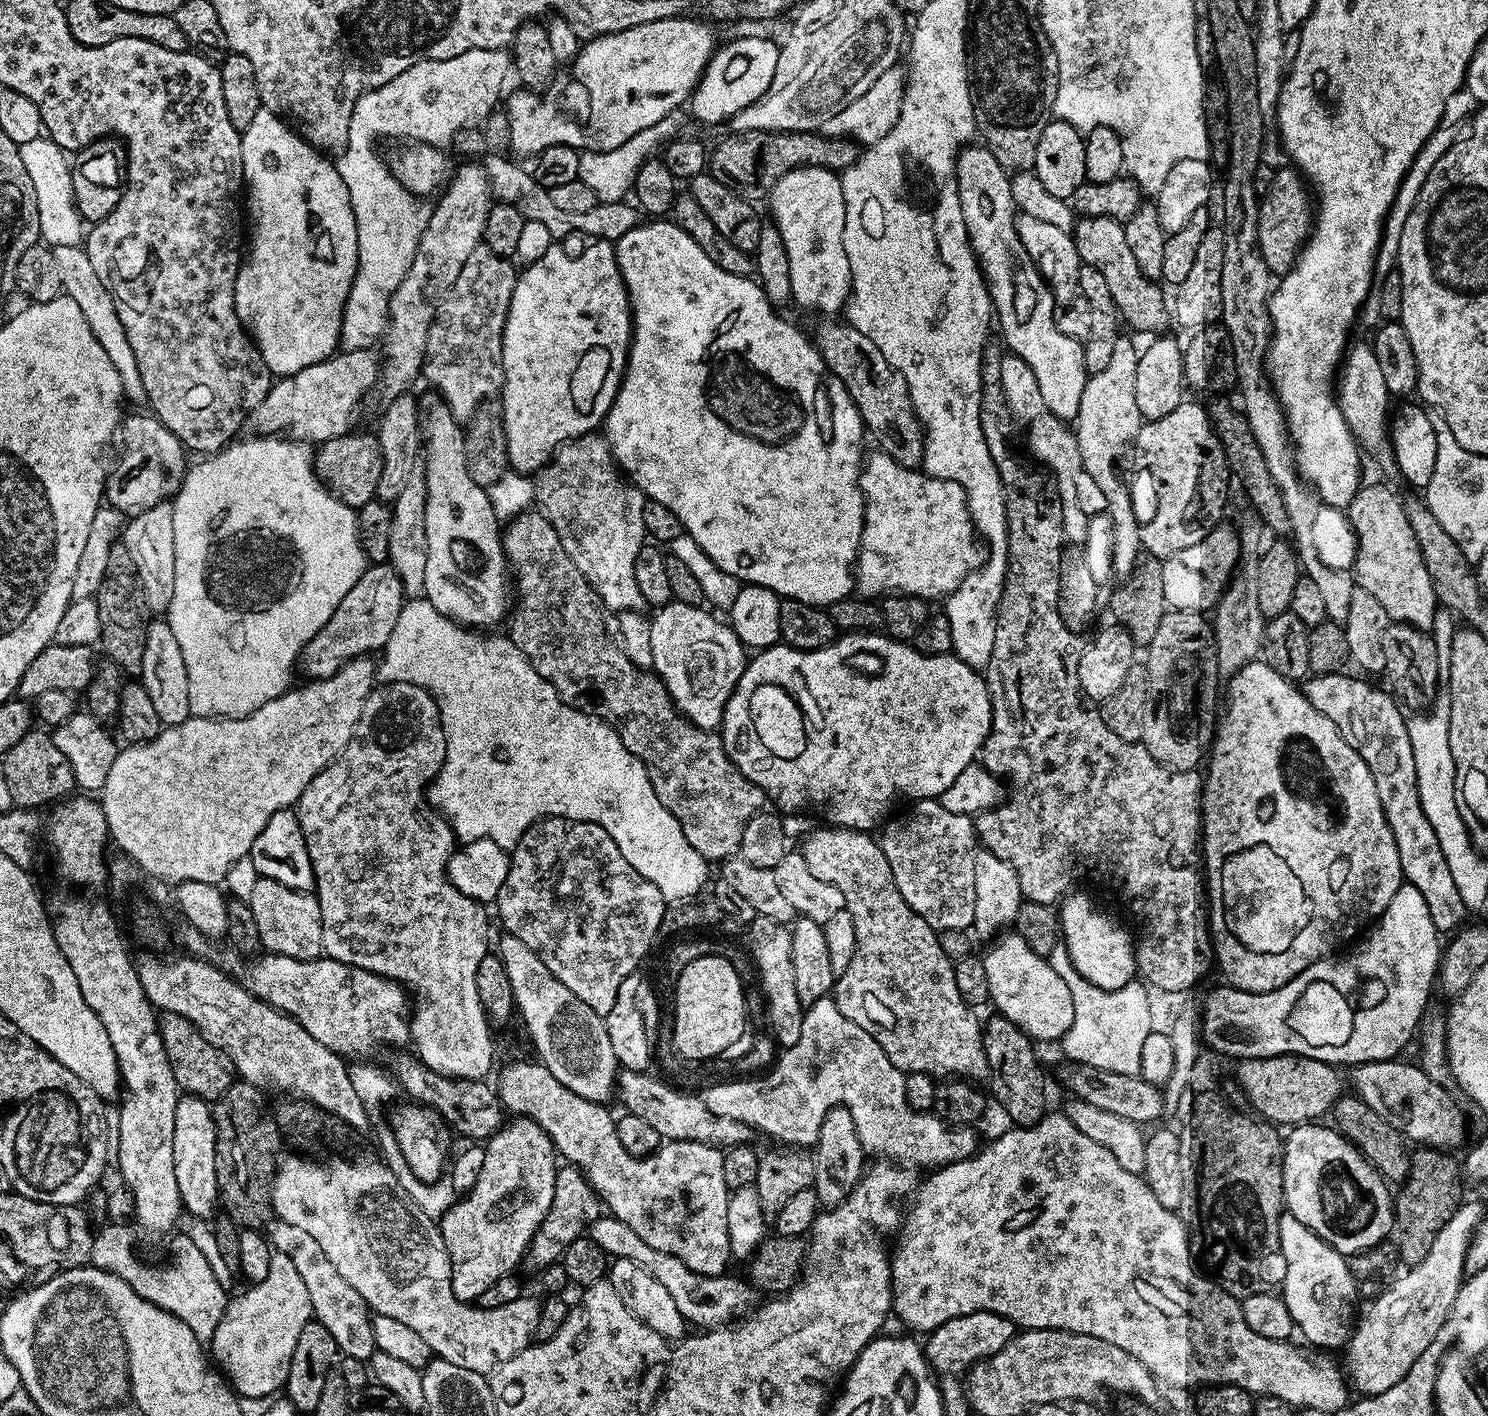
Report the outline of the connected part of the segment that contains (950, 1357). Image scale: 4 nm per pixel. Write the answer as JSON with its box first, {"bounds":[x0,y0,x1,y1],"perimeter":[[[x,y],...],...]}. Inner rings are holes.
{"bounds":[923,1312,1018,1377],"perimeter":[[[975,1312],[962,1314],[962,1318],[950,1318],[950,1322],[942,1322],[933,1332],[927,1333],[928,1344],[923,1345],[924,1354],[937,1377],[960,1376],[963,1377],[972,1365],[987,1356],[998,1354],[1006,1342],[1015,1338],[1018,1329],[1002,1314],[993,1312]]]}

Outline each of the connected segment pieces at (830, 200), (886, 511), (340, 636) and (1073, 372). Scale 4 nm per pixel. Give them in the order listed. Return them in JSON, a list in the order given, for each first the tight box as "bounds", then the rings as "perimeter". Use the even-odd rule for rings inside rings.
[{"bounds":[770,168,852,314],"perimeter":[[[795,168],[778,178],[770,193],[771,200],[771,219],[782,234],[782,242],[786,242],[786,258],[790,258],[793,301],[804,308],[836,314],[832,312],[839,308],[841,311],[852,294],[850,262],[844,245],[846,206],[840,176],[830,168]]]},{"bounds":[854,450,982,602],"perimeter":[[[881,450],[869,451],[860,469],[860,493],[864,496],[864,529],[860,539],[860,552],[856,556],[854,569],[854,584],[859,595],[864,598],[880,598],[885,594],[900,593],[905,596],[918,596],[921,600],[935,602],[936,599],[946,598],[957,588],[961,582],[976,571],[982,563],[982,548],[976,545],[977,537],[974,535],[972,515],[968,509],[968,495],[958,486],[958,482],[950,482],[942,478],[934,478],[923,470],[907,468],[890,458],[887,453]]]},{"bounds":[299,564,406,681],"perimeter":[[[372,564],[365,567],[362,578],[338,602],[338,610],[330,614],[330,622],[306,642],[300,651],[299,667],[304,667],[304,672],[309,681],[325,680],[330,678],[351,660],[367,657],[369,654],[379,653],[386,646],[394,625],[398,622],[398,614],[402,614],[402,606],[406,603],[406,593],[398,574],[391,564]],[[376,652],[376,653],[372,653]]]},{"bounds":[956,146,1090,421],"perimeter":[[[986,146],[976,147],[960,149],[956,157],[956,185],[968,243],[984,273],[988,295],[992,297],[994,320],[998,328],[1000,324],[1000,332],[1004,335],[1003,347],[1034,370],[1038,390],[1042,390],[1042,399],[1052,413],[1059,420],[1075,421],[1078,402],[1082,402],[1082,390],[1090,375],[1084,368],[1083,343],[1058,330],[1058,307],[1052,301],[1049,281],[1041,276],[1016,229],[1018,213],[1008,169],[1002,167]]]}]

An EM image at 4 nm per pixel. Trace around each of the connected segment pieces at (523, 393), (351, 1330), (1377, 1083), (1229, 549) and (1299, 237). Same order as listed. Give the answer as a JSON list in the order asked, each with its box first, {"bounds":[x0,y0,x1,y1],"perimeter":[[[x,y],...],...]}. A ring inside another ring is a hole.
[{"bounds":[499,239,632,474],"perimeter":[[[593,239],[577,256],[567,256],[554,246],[538,258],[538,262],[527,265],[517,275],[514,294],[510,298],[510,310],[504,327],[502,338],[502,366],[504,367],[504,386],[499,397],[500,407],[504,413],[504,429],[506,430],[506,446],[508,447],[508,463],[511,471],[525,474],[535,474],[552,458],[553,452],[561,444],[579,436],[595,433],[603,425],[610,406],[620,389],[624,378],[624,370],[628,367],[628,349],[632,347],[632,307],[628,301],[628,291],[616,261],[616,250],[613,241]]]},{"bounds":[270,1220,378,1361],"perimeter":[[[276,1220],[270,1230],[273,1249],[286,1254],[290,1262],[294,1262],[298,1274],[302,1274],[302,1282],[306,1282],[306,1290],[310,1294],[313,1317],[319,1324],[326,1326],[326,1330],[330,1330],[337,1349],[344,1356],[371,1361],[372,1355],[378,1351],[372,1325],[374,1316],[362,1294],[358,1294],[358,1290],[354,1290],[354,1286],[350,1286],[350,1282],[346,1282],[346,1278],[342,1278],[338,1270],[334,1270],[330,1258],[326,1258],[326,1253],[322,1251],[322,1246],[318,1246],[318,1242],[314,1242],[312,1235],[306,1234],[306,1230],[290,1226],[290,1222],[285,1220]]]},{"bounds":[1351,1058,1464,1150],"perimeter":[[[1404,1058],[1375,1060],[1357,1064],[1351,1069],[1351,1091],[1360,1097],[1370,1110],[1374,1110],[1390,1126],[1401,1128],[1409,1141],[1429,1148],[1456,1150],[1464,1140],[1464,1116],[1458,1105],[1452,1101],[1451,1091],[1430,1082],[1430,1078],[1420,1069],[1419,1063],[1407,1064]]]},{"bounds":[1162,526,1241,612],"perimeter":[[[1217,526],[1194,546],[1178,550],[1162,566],[1162,590],[1169,609],[1177,612],[1203,612],[1215,609],[1225,588],[1241,562],[1240,540],[1237,529]]]},{"bounds":[1258,166,1314,274],"perimeter":[[[1282,166],[1276,168],[1274,182],[1270,182],[1270,190],[1260,197],[1258,210],[1258,242],[1262,258],[1269,272],[1283,274],[1292,269],[1304,241],[1308,239],[1314,227],[1314,200],[1310,195],[1309,185],[1295,167]]]}]

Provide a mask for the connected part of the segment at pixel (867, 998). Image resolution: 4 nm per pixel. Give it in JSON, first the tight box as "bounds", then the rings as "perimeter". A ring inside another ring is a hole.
{"bounds":[802,826,988,1082],"perimeter":[[[835,826],[820,827],[824,828],[814,829],[804,840],[804,845],[802,845],[804,861],[806,866],[810,866],[810,874],[814,874],[814,878],[822,878],[822,882],[836,884],[838,890],[842,890],[844,906],[847,908],[850,918],[854,918],[854,934],[856,935],[854,958],[850,958],[850,966],[846,966],[846,970],[835,977],[834,999],[837,1010],[846,1014],[846,1018],[850,1018],[850,1022],[862,1026],[862,1030],[866,1030],[866,1034],[870,1034],[870,1038],[874,1038],[874,1042],[878,1042],[878,1046],[882,1046],[882,1050],[886,1050],[886,1058],[890,1058],[890,1062],[894,1062],[894,1066],[898,1066],[898,1070],[902,1073],[924,1072],[933,1078],[963,1078],[969,1082],[983,1081],[988,1074],[988,1063],[984,1049],[982,1020],[972,1013],[975,1011],[958,994],[958,986],[954,986],[953,961],[948,960],[946,954],[942,952],[937,929],[930,927],[917,912],[910,910],[910,906],[902,898],[902,894],[894,882],[890,862],[886,862],[886,854],[880,849],[880,845],[875,839],[871,840],[868,837],[871,835],[867,831]]]}

